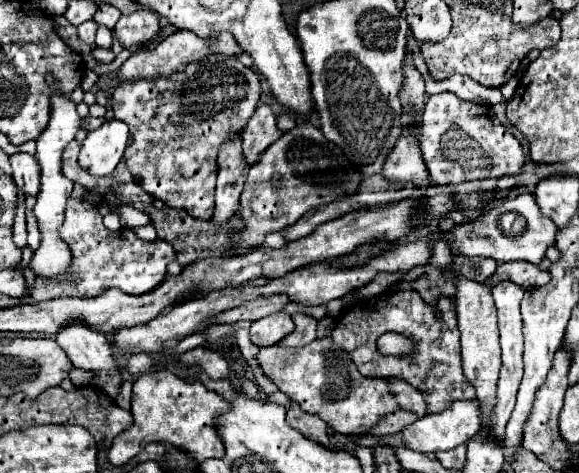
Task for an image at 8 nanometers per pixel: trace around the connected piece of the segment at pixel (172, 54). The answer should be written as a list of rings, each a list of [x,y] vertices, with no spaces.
[[[176,30],[174,34],[170,34],[166,40],[162,40],[160,44],[156,44],[152,50],[144,50],[144,52],[136,52],[132,54],[124,66],[120,68],[120,82],[124,80],[138,80],[138,78],[158,78],[158,76],[170,76],[176,70],[182,70],[186,64],[202,60],[204,56],[212,54],[212,52],[222,52],[222,54],[242,54],[240,44],[234,40],[234,36],[230,32],[222,32],[214,38],[200,38],[198,34],[190,32],[190,30]]]

